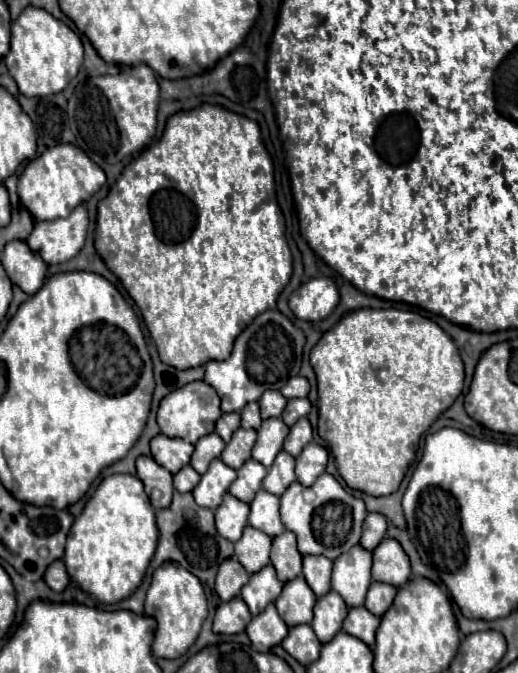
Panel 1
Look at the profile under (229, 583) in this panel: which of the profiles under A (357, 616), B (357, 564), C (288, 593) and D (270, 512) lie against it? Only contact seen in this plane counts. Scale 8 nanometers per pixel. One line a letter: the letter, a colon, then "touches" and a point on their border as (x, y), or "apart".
A: apart
B: apart
C: apart
D: apart

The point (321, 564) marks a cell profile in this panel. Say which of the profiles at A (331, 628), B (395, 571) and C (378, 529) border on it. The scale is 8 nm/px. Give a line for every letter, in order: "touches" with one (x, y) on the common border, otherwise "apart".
A: touches (325, 594)
B: apart
C: apart

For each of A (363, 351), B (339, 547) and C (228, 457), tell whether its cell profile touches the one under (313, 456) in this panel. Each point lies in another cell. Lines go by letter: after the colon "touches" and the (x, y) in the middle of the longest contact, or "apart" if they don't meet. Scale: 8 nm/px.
A: touches (326, 447)
B: touches (311, 484)
C: apart

